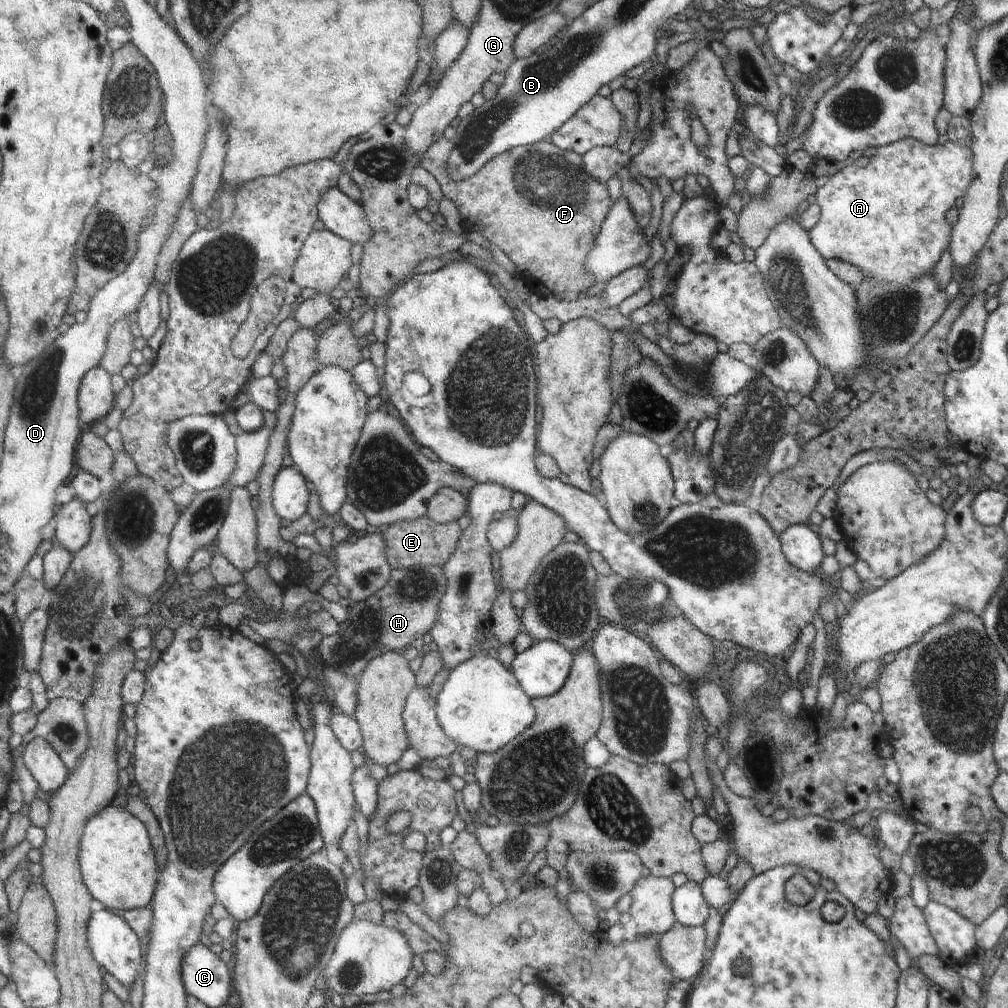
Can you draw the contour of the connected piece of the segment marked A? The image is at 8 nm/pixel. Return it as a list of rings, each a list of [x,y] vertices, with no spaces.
[[[904,139],[902,141],[893,142],[891,145],[878,147],[877,153],[869,157],[870,164],[865,168],[858,167],[855,163],[848,165],[836,174],[830,176],[829,180],[816,191],[816,203],[821,208],[820,220],[807,233],[811,237],[811,242],[815,245],[816,250],[823,255],[825,259],[840,259],[847,263],[857,266],[866,279],[876,279],[883,283],[891,285],[912,286],[915,280],[925,277],[930,268],[940,260],[940,254],[948,247],[948,239],[951,235],[951,228],[946,222],[945,214],[956,204],[956,200],[960,196],[965,196],[973,181],[973,159],[975,154],[970,145],[960,144],[947,141],[945,144],[936,143],[935,145],[925,145],[914,139]]]

